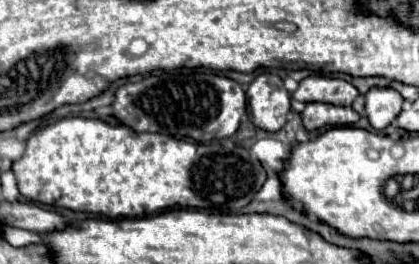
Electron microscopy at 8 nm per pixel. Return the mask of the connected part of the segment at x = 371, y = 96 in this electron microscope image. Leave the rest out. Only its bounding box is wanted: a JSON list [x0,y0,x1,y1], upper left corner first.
[365,88,403,130]

